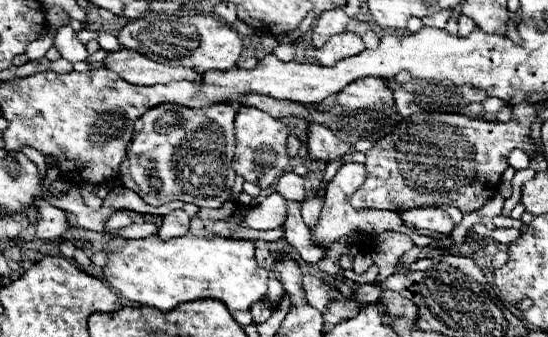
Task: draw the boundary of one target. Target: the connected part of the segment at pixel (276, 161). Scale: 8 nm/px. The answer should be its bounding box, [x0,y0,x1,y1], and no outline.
[233,105,289,189]

